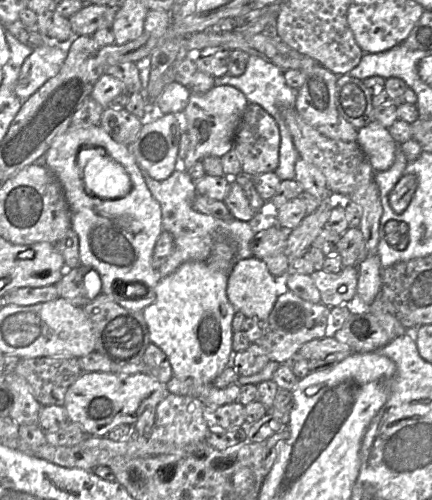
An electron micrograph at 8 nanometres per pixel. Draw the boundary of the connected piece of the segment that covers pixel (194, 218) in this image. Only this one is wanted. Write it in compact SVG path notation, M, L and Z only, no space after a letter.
M176 169L167 179L161 181L153 179L144 170L142 172L150 192L160 204L163 231L169 232L174 240L171 254L158 269L162 278L173 273L187 261L206 261L214 242L219 239L229 240L233 244L237 260L253 256L253 237L255 233L263 229L263 216L261 221L250 223L235 218L221 220L201 213L193 207L193 201L198 192L196 190L196 181L188 171Z

